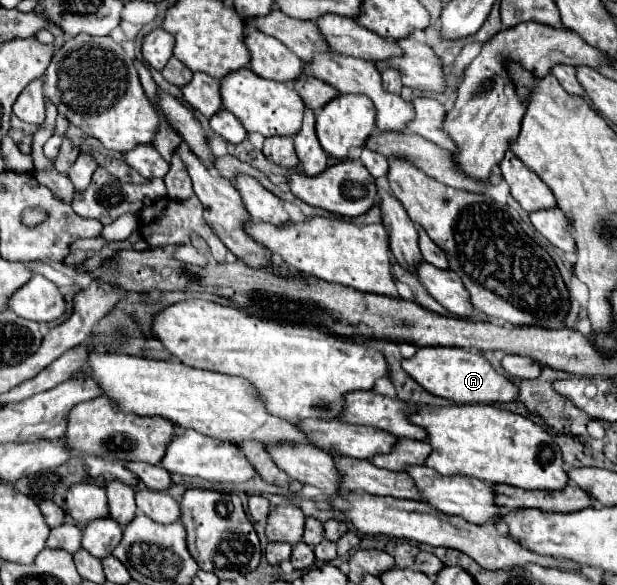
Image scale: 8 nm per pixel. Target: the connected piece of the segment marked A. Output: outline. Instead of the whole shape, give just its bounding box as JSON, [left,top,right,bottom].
[403,347,519,405]

